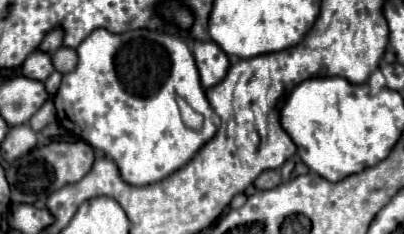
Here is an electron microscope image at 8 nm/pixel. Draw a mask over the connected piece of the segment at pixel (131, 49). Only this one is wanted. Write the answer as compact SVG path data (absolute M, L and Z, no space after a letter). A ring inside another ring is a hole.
M95 29L89 37L81 41L77 51L77 67L63 75L61 87L55 95L57 119L59 123L87 141L91 147L101 149L107 157L111 157L121 177L129 185L151 185L173 171L181 169L193 155L217 133L217 125L213 123L213 107L207 101L205 89L201 87L197 65L193 63L193 53L185 39L181 39L171 29L135 29L127 33L111 33L107 29ZM177 97L185 99L197 113L205 117L205 125L201 131L191 131L183 125Z

